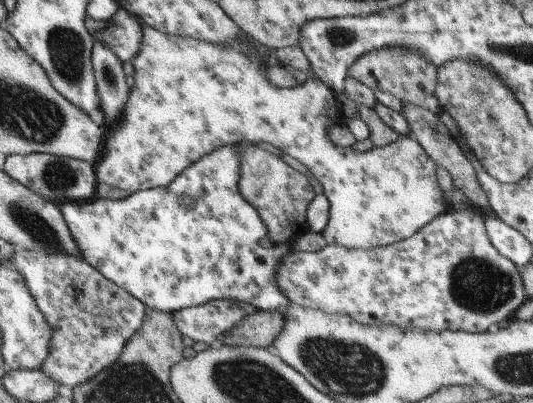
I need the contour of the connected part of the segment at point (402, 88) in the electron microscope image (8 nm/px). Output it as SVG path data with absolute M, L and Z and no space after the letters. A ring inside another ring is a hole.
M381 49L359 57L350 67L351 75L371 90L379 89L391 93L405 106L417 105L438 114L441 110L435 94L439 68L428 63L422 56L407 49Z

